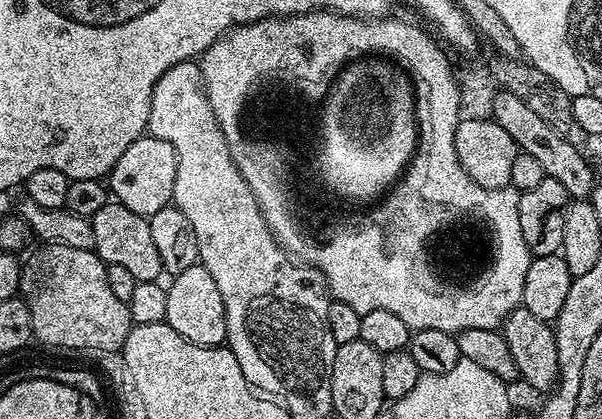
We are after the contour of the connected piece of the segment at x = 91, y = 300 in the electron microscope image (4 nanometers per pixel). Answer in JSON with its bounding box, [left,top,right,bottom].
[19,244,131,354]

